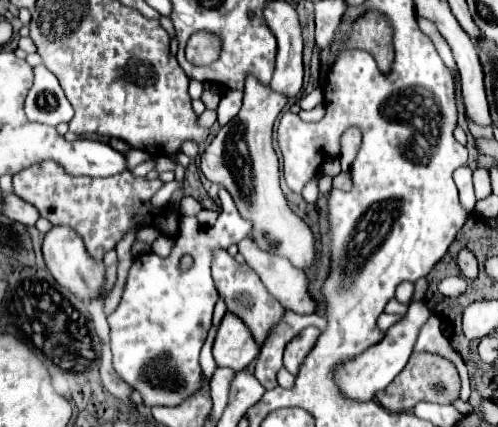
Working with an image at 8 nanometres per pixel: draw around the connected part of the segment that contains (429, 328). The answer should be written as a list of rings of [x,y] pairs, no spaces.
[[[432,315],[429,321],[421,327],[413,351],[415,351],[415,353],[437,353],[437,355],[449,359],[449,361],[457,367],[459,377],[461,377],[461,393],[459,393],[459,399],[461,399],[461,401],[467,401],[467,399],[469,399],[467,367],[465,367],[461,355],[451,349],[449,339],[443,337],[443,333],[441,333],[441,319],[439,319],[439,317]]]

